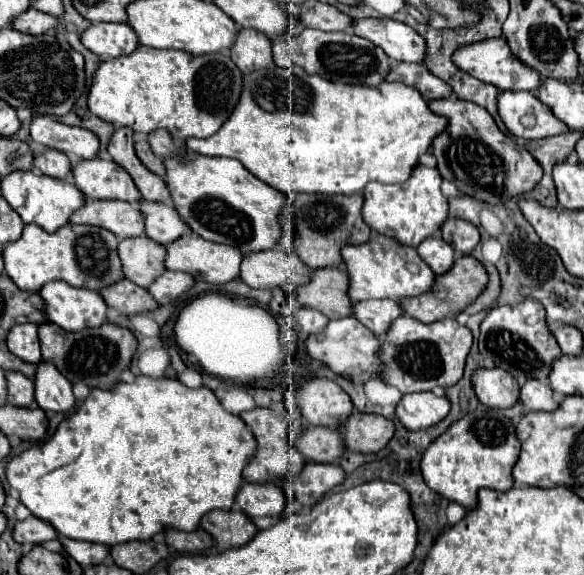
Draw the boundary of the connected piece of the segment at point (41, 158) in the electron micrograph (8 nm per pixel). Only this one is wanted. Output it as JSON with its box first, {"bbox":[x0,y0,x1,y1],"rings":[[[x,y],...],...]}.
{"bbox":[34,149,70,179],"rings":[[[46,149],[44,153],[34,153],[34,167],[40,169],[44,175],[64,179],[70,175],[70,161],[62,151]]]}

